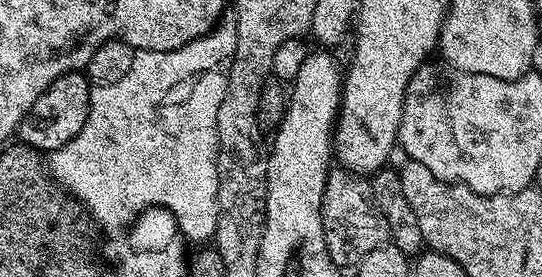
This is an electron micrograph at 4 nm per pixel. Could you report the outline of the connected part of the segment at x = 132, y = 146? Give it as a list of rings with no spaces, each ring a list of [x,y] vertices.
[[[225,19],[218,23],[217,26],[214,27],[211,32],[203,35],[199,39],[195,39],[191,43],[187,43],[183,47],[179,47],[178,49],[172,49],[171,51],[147,51],[146,49],[142,49],[140,51],[134,52],[133,54],[133,62],[131,63],[131,71],[127,71],[127,75],[123,75],[123,79],[119,79],[119,83],[115,83],[114,85],[93,85],[89,90],[89,114],[87,115],[87,119],[83,123],[83,127],[79,131],[79,135],[75,135],[75,139],[71,139],[67,144],[63,147],[59,147],[58,149],[53,150],[52,153],[48,154],[47,157],[47,169],[51,174],[54,181],[57,184],[63,186],[63,188],[68,189],[70,193],[73,194],[74,197],[77,198],[78,201],[81,202],[82,205],[85,206],[86,213],[89,214],[90,217],[93,218],[94,222],[98,226],[101,225],[105,229],[121,229],[124,230],[126,226],[130,223],[136,221],[138,215],[143,212],[144,209],[158,208],[165,209],[174,219],[177,220],[177,225],[181,228],[182,233],[185,234],[186,238],[190,242],[193,241],[201,241],[197,243],[205,243],[205,241],[214,236],[217,231],[217,216],[219,215],[219,199],[217,196],[219,195],[219,175],[217,174],[217,116],[219,115],[219,107],[223,103],[223,95],[227,91],[227,87],[229,86],[229,68],[231,67],[231,63],[233,62],[233,56],[235,55],[235,51],[237,50],[237,27],[236,24],[232,20]]]

